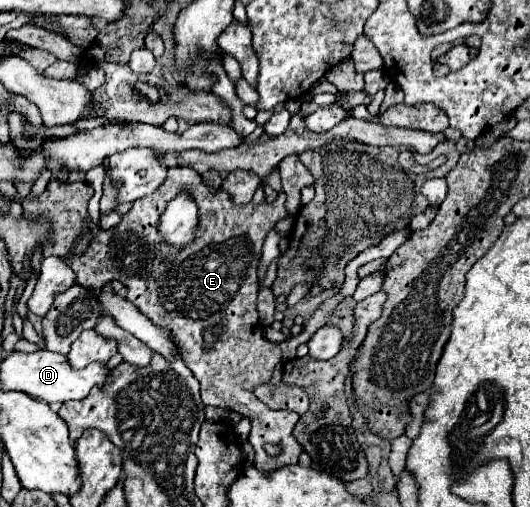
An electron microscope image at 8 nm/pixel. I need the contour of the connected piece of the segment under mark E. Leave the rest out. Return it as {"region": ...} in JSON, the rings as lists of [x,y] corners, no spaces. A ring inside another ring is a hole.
{"region":[[[169,167],[169,175],[167,175],[165,183],[161,185],[161,189],[149,197],[137,199],[133,203],[133,209],[125,215],[125,219],[119,225],[111,227],[109,231],[97,227],[91,221],[91,217],[87,213],[89,193],[91,193],[91,185],[85,181],[59,183],[57,179],[51,179],[45,193],[41,193],[35,199],[21,199],[21,205],[23,205],[25,213],[29,213],[29,217],[45,215],[53,221],[53,245],[49,245],[45,249],[45,255],[55,255],[55,257],[65,259],[69,263],[69,267],[75,271],[77,283],[81,283],[83,287],[103,287],[109,281],[121,281],[127,287],[125,297],[133,305],[137,305],[151,321],[161,325],[161,329],[167,329],[171,333],[175,345],[183,353],[183,361],[187,363],[187,367],[193,371],[193,375],[201,383],[203,403],[215,405],[215,407],[227,407],[231,411],[245,415],[251,421],[253,437],[249,435],[249,441],[255,447],[255,453],[257,453],[255,467],[261,473],[271,473],[275,469],[285,467],[285,457],[289,457],[289,459],[293,459],[293,463],[297,463],[297,457],[303,449],[293,437],[293,425],[297,423],[299,415],[291,413],[291,411],[273,411],[263,401],[259,401],[251,391],[257,383],[267,383],[275,365],[281,361],[279,345],[275,345],[263,337],[263,325],[259,323],[255,301],[257,301],[257,291],[259,291],[257,265],[261,259],[263,239],[269,233],[269,229],[275,227],[277,221],[289,217],[289,213],[285,209],[285,193],[279,193],[279,197],[273,203],[263,201],[261,205],[253,205],[253,203],[237,205],[229,199],[229,195],[223,189],[213,189],[213,187],[205,185],[197,171],[193,171],[189,167]],[[183,189],[193,197],[193,201],[199,207],[199,225],[195,231],[195,239],[189,245],[183,245],[177,249],[161,237],[157,223],[159,223],[159,217],[165,211],[167,203],[173,197],[177,197],[177,193],[181,193]],[[83,223],[91,231],[89,247],[83,255],[71,257],[73,243],[77,241],[77,233],[83,229]],[[265,443],[279,445],[283,449],[283,453],[279,457],[271,459],[263,449]]]}

